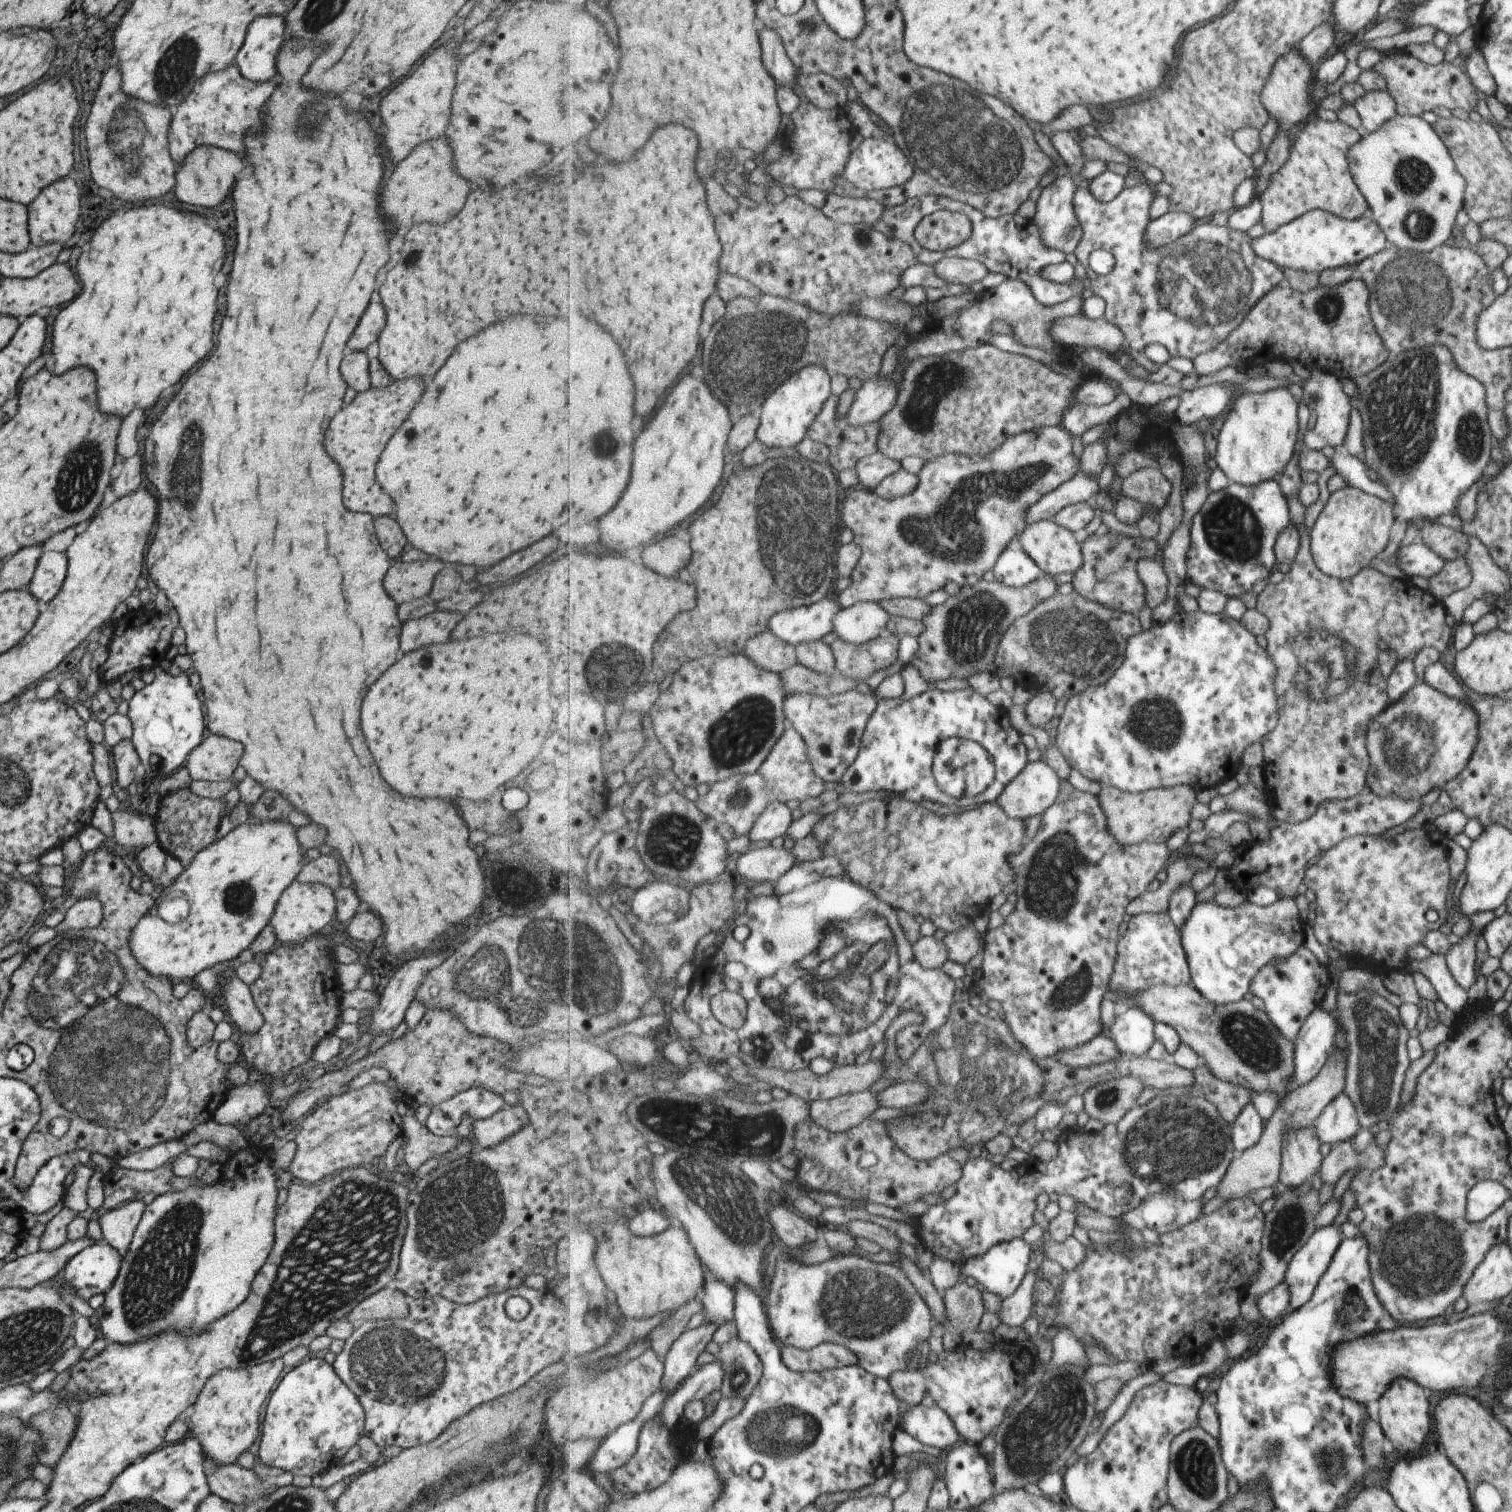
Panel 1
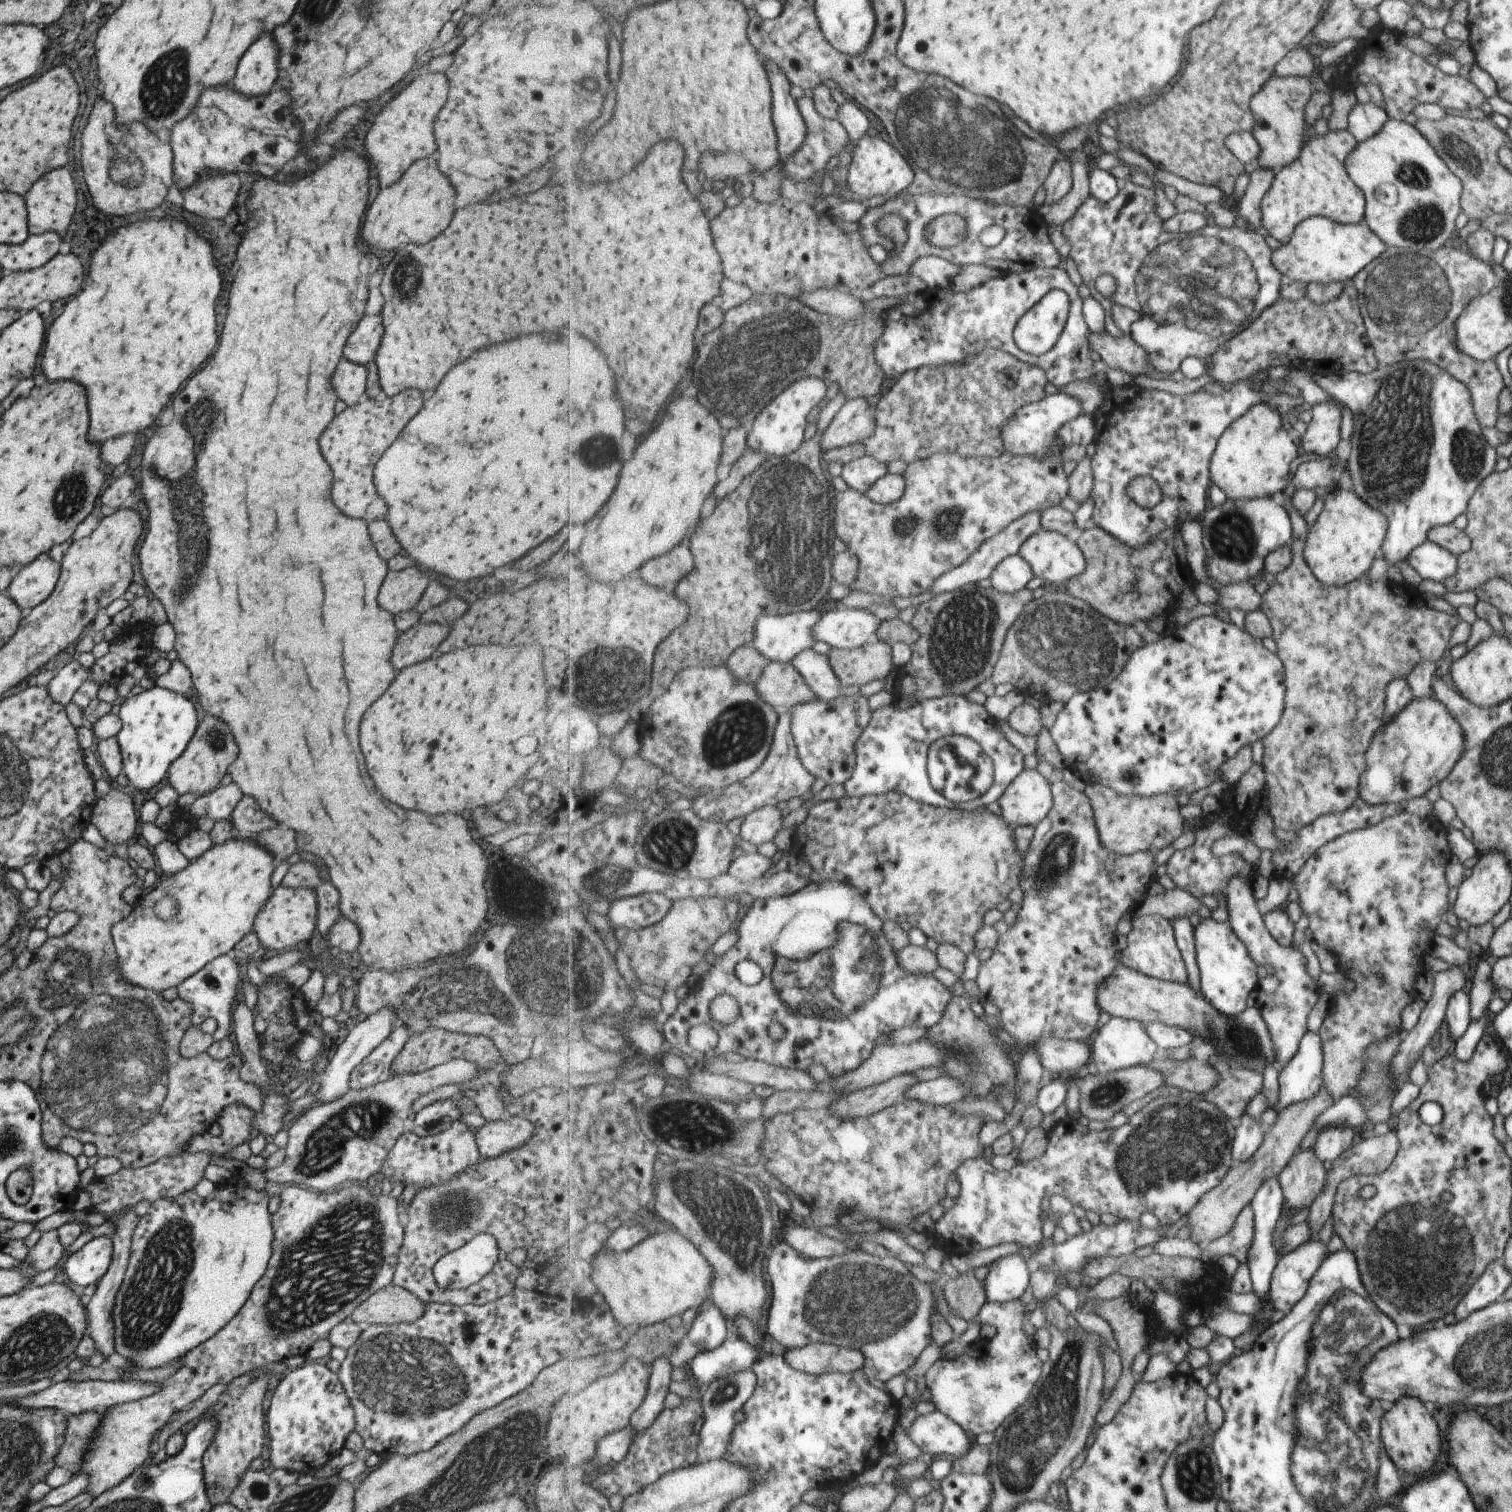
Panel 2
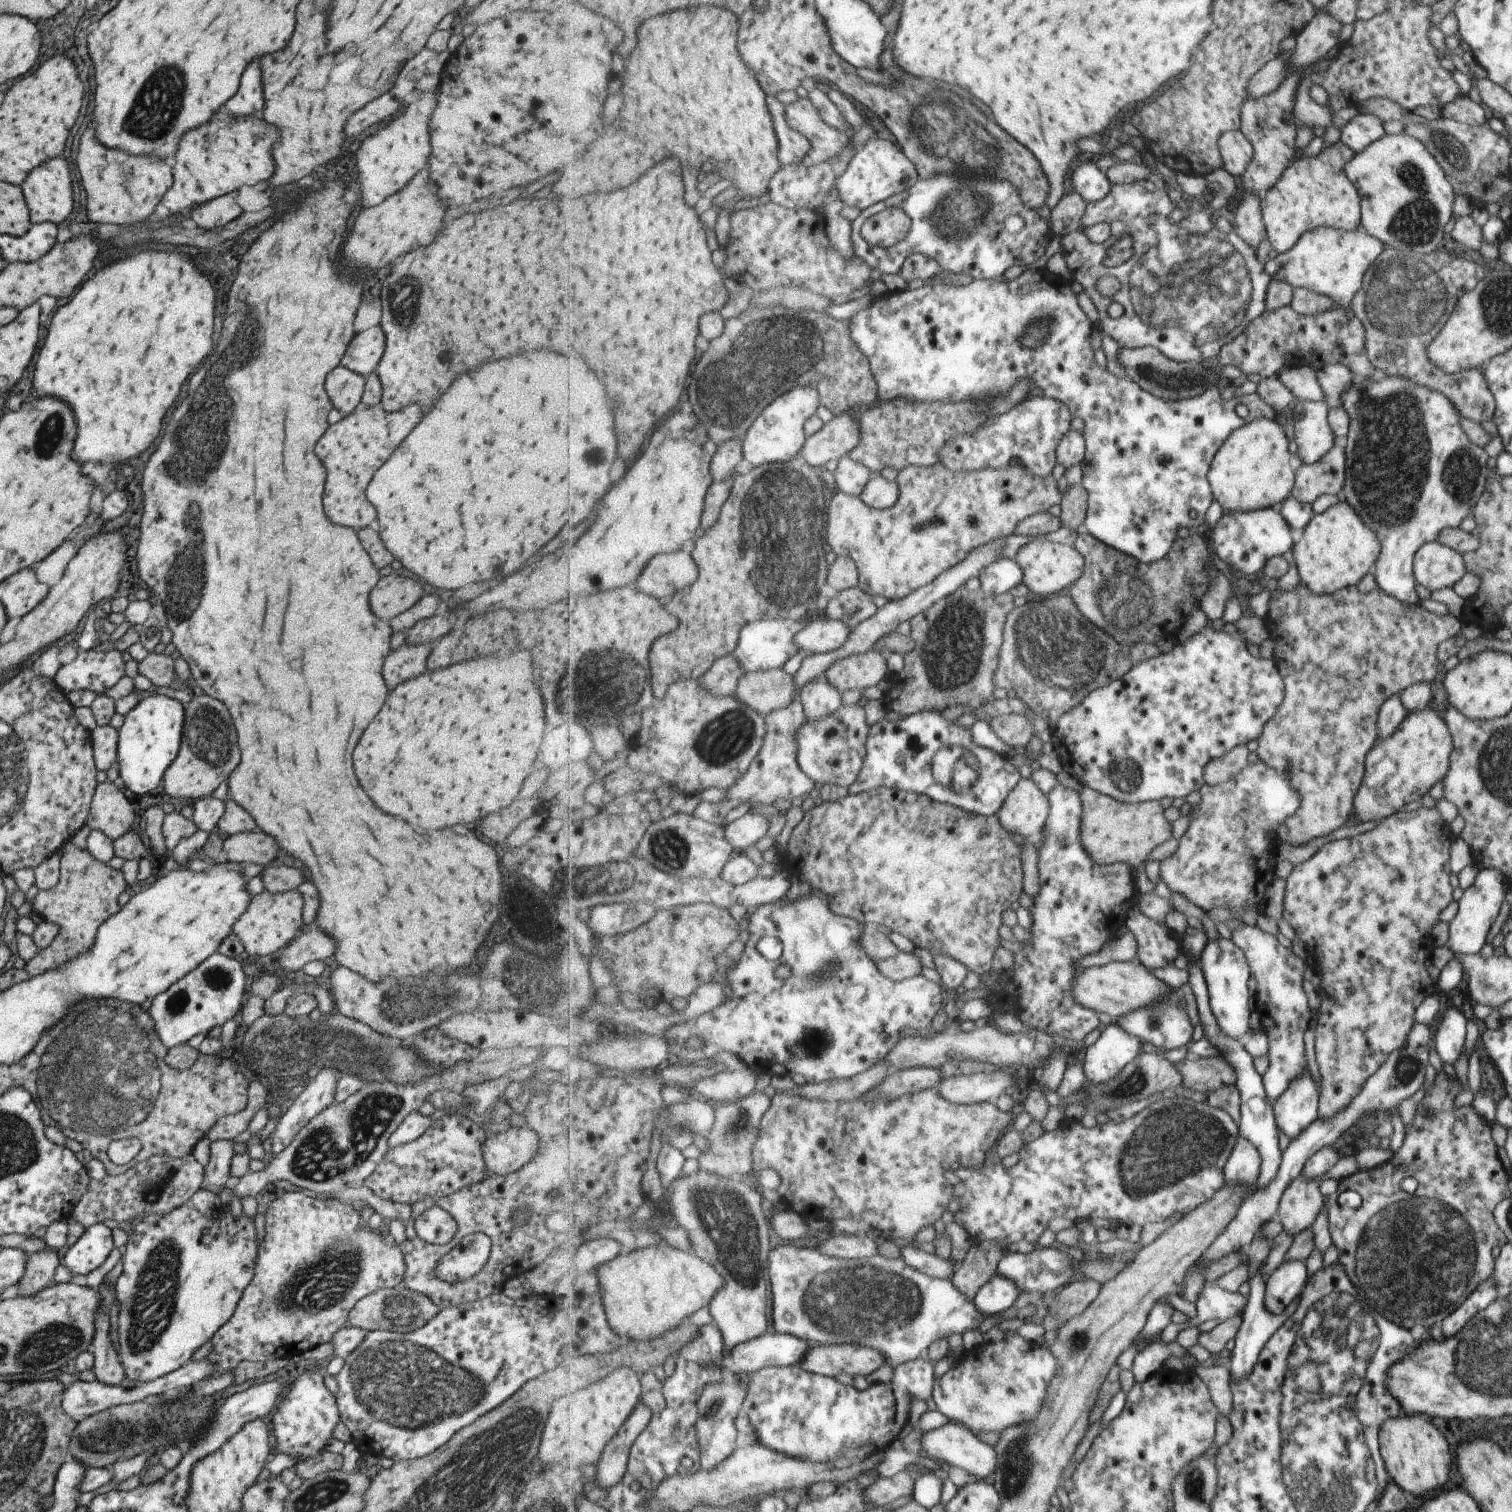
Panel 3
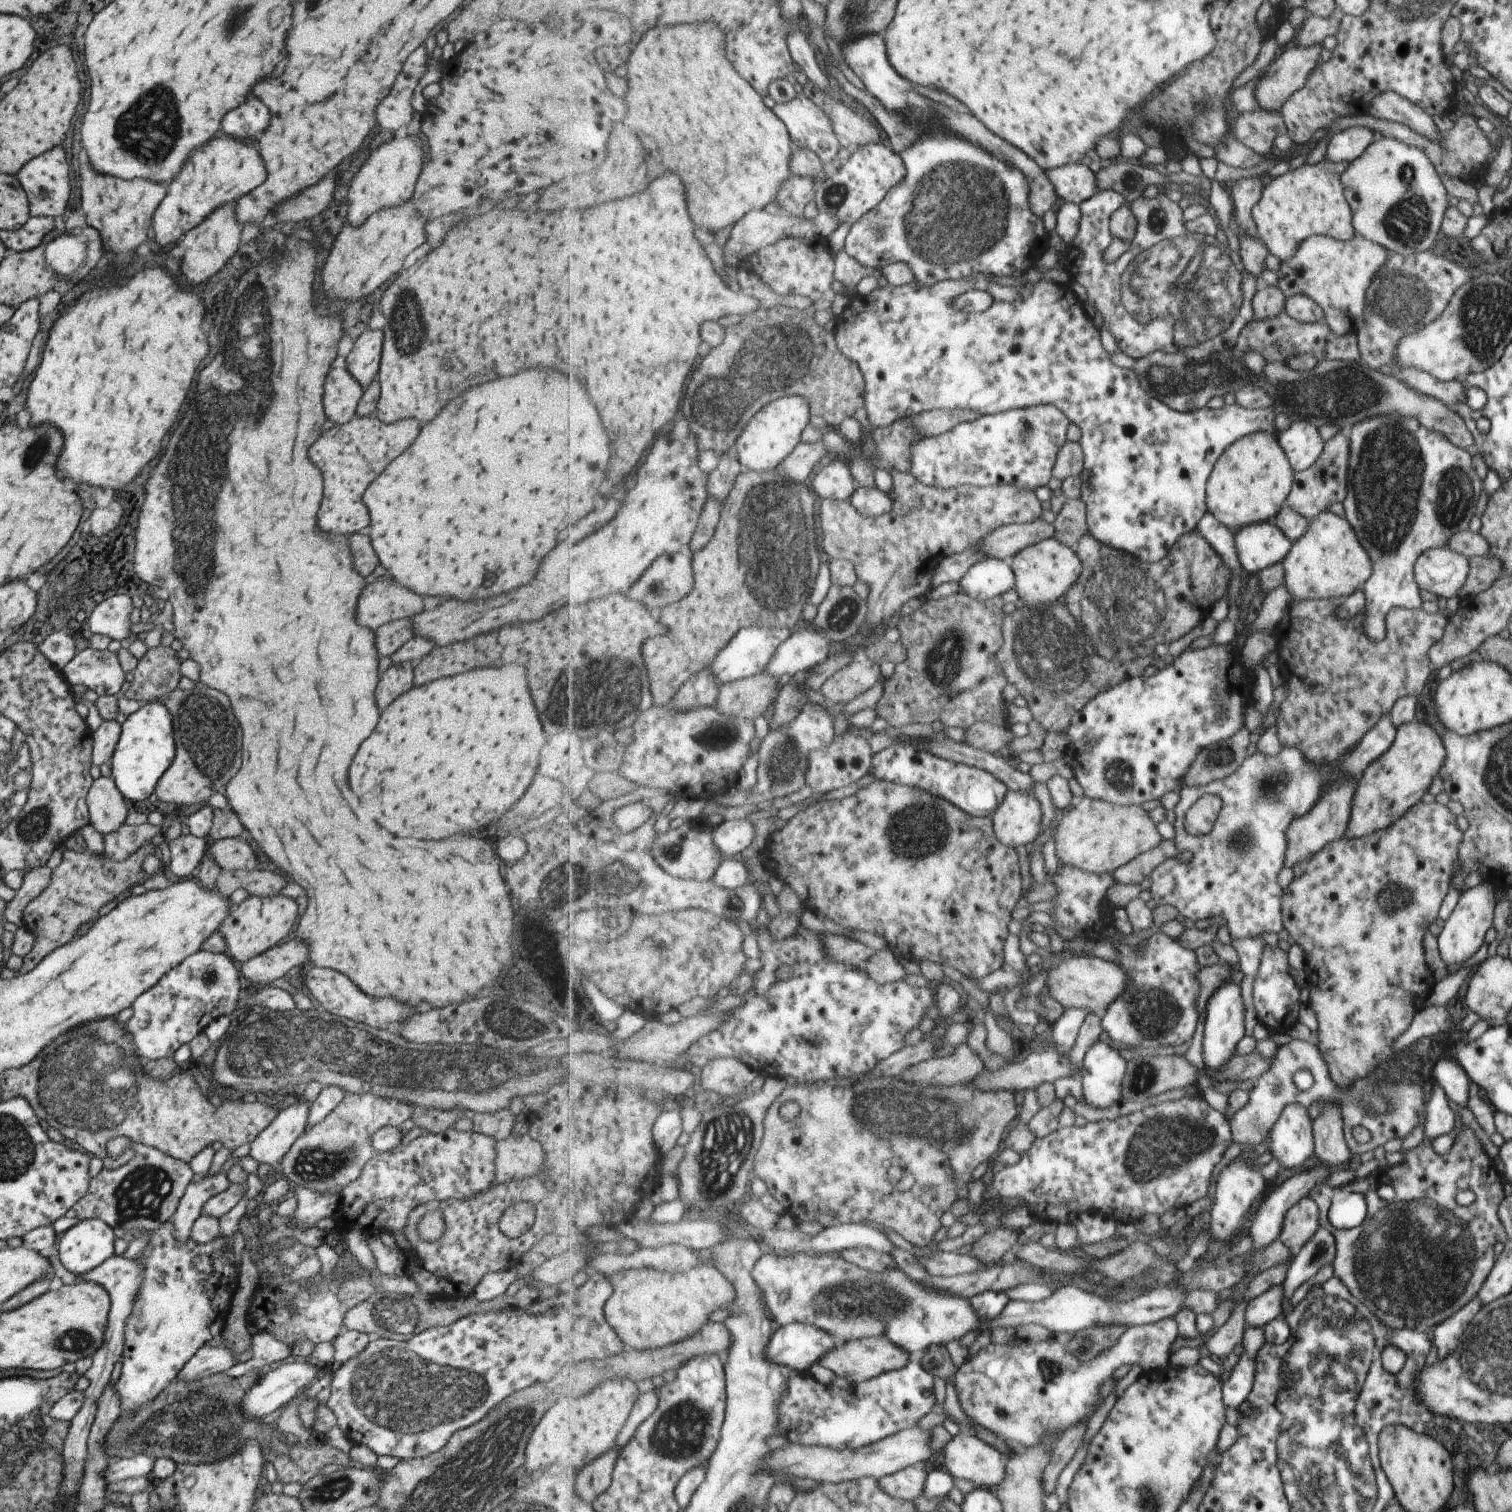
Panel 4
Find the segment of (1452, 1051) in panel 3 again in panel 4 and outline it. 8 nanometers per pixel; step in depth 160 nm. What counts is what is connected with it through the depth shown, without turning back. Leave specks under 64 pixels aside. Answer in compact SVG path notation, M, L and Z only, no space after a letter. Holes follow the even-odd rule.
M1445 1047L1443 1052L1437 1060L1435 1066L1433 1066L1433 1076L1435 1082L1441 1086L1441 1090L1445 1092L1445 1096L1447 1099L1453 1101L1459 1107L1465 1107L1469 1100L1469 1092L1468 1092L1468 1077L1465 1075L1464 1069L1453 1060L1449 1054L1445 1054Z

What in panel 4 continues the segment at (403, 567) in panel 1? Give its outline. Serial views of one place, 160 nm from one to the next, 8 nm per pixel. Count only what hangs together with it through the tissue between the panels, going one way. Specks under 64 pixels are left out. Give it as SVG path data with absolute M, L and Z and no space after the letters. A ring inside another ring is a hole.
M373 582L361 590L357 600L357 624L375 630L393 620L411 618L422 612L421 596L393 582Z

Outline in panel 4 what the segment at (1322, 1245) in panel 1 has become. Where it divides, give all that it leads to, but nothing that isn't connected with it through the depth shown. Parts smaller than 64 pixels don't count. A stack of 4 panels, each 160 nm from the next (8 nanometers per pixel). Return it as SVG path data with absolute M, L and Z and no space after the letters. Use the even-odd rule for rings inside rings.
M1281 1285L1271 1286L1266 1292L1259 1297L1253 1298L1246 1305L1244 1313L1245 1326L1263 1327L1271 1320L1277 1318L1281 1312L1284 1293Z

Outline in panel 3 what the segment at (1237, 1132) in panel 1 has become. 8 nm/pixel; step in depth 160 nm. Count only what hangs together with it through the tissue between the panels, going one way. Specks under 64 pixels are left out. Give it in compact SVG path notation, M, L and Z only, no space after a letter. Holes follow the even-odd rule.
M1245 1138L1237 1140L1237 1146L1232 1148L1225 1168L1225 1186L1256 1186L1259 1168L1260 1157L1257 1150Z

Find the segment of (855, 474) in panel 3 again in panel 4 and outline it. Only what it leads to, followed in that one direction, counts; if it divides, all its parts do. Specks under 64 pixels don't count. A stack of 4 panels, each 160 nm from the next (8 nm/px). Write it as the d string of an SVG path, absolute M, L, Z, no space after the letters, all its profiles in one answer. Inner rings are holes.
M833 457L833 462L813 475L807 488L810 494L823 501L825 499L845 501L853 497L859 486L851 474L851 468L843 462L843 459Z

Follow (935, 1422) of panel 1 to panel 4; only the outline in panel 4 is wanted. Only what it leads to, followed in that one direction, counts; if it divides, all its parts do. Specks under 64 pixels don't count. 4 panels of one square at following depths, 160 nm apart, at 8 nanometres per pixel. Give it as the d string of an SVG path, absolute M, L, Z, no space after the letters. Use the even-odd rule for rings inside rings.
M961 1430L943 1448L943 1467L955 1478L997 1490L1007 1475L1007 1458L976 1434Z

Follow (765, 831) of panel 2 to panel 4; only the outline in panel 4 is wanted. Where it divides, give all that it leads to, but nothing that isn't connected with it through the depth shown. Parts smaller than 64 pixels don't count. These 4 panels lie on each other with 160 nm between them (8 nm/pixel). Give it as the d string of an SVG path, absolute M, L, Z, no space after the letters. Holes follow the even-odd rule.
M731 820L715 827L714 841L725 858L741 857L756 840L755 824L751 820Z

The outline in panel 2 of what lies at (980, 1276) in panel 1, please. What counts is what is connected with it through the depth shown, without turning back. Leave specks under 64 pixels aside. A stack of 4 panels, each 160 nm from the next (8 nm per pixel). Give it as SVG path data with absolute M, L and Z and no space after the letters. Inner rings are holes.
M1021 1254L999 1258L990 1264L985 1278L985 1301L1013 1302L1029 1288L1029 1266Z

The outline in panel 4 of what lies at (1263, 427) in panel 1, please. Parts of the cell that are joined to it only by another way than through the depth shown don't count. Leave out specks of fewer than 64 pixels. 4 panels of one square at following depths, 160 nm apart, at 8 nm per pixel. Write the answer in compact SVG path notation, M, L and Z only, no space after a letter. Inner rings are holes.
M1257 431L1237 440L1221 456L1208 481L1208 511L1233 532L1252 523L1273 521L1289 493L1291 466L1280 448L1277 434Z

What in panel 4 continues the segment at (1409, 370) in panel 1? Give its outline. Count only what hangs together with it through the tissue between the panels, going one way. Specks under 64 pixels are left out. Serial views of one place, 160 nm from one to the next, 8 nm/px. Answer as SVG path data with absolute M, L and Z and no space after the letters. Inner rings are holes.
M1388 413L1387 415L1377 415L1368 417L1357 424L1353 424L1346 432L1349 441L1351 442L1351 455L1348 457L1348 467L1350 469L1347 476L1347 495L1343 500L1343 509L1345 511L1345 519L1351 526L1359 545L1365 550L1367 556L1369 556L1373 568L1371 568L1371 576L1365 580L1365 584L1362 585L1362 594L1366 601L1365 608L1363 608L1364 622L1363 629L1364 634L1373 641L1379 641L1383 639L1384 632L1387 630L1385 627L1385 617L1389 611L1398 608L1405 609L1419 609L1421 606L1421 600L1419 600L1419 590L1417 590L1417 584L1413 582L1413 574L1411 570L1414 570L1413 562L1416 562L1419 557L1425 552L1438 547L1444 547L1447 540L1460 531L1468 529L1468 525L1472 516L1474 516L1476 510L1476 504L1479 500L1479 495L1482 491L1482 481L1479 480L1479 476L1475 473L1475 468L1471 464L1471 456L1465 452L1464 449L1456 448L1445 439L1439 432L1424 428L1421 424L1418 424L1414 417L1403 417L1398 413Z

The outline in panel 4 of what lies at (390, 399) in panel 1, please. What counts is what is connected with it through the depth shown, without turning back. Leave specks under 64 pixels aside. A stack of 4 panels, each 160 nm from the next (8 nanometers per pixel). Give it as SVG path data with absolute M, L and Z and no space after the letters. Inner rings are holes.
M353 416L341 426L333 426L319 436L311 448L309 458L321 470L323 498L317 512L317 526L331 534L353 534L369 524L369 514L361 502L363 490L371 480L399 456L417 436L417 420L399 420L397 424L382 423L377 416ZM349 466L353 472L345 472Z

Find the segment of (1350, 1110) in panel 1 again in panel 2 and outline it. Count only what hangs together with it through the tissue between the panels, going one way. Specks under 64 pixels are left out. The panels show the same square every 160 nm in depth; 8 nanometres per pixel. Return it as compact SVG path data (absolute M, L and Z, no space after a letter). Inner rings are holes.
M1335 1126L1335 1128L1321 1128L1315 1136L1313 1152L1320 1161L1333 1161L1339 1154L1343 1154L1357 1139L1357 1132L1351 1128Z

